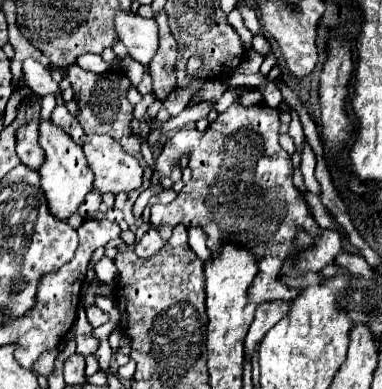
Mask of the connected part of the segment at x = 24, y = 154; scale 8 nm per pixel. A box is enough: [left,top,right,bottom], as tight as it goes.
[16,120,44,170]

